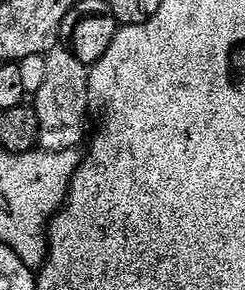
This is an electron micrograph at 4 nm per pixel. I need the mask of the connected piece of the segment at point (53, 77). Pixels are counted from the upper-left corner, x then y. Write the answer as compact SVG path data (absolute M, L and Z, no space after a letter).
M53 48L43 55L44 79L36 90L34 109L38 116L38 146L42 150L65 150L85 141L84 121L88 118L88 66L67 48Z

